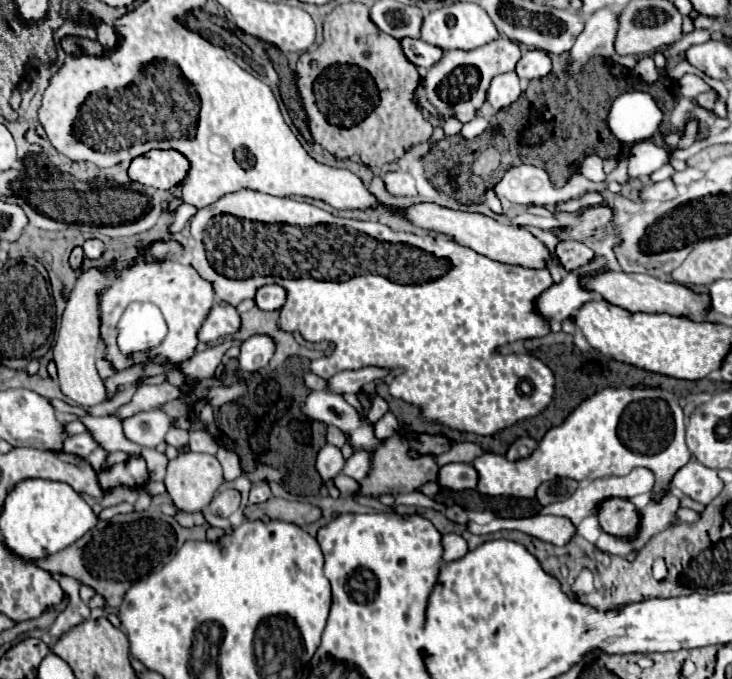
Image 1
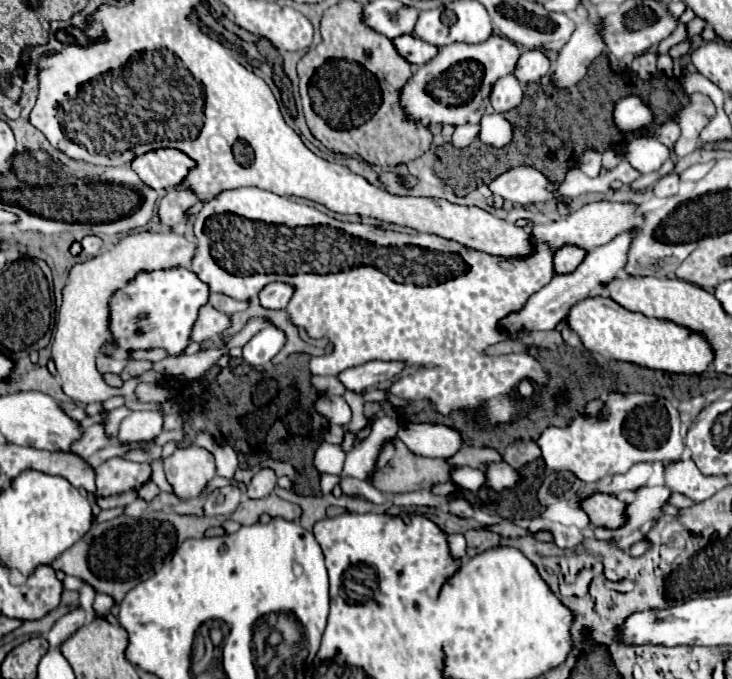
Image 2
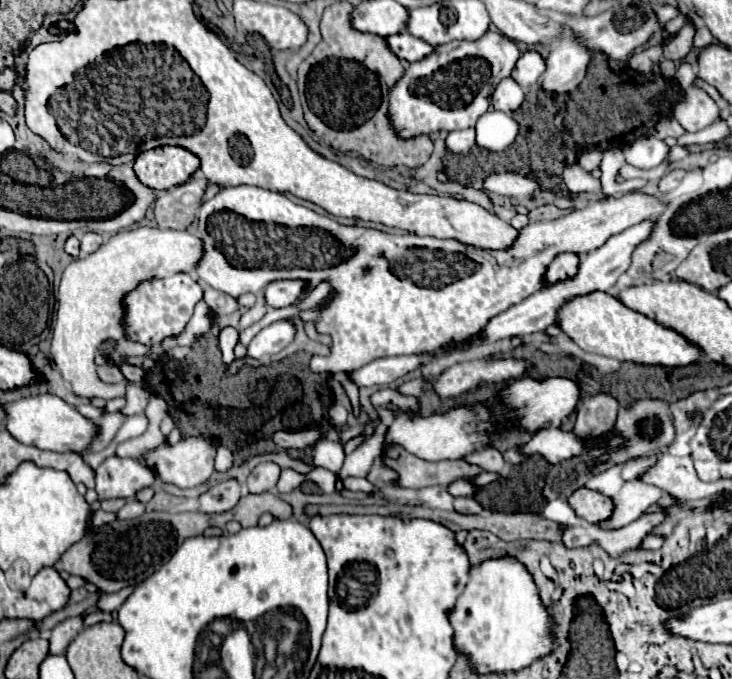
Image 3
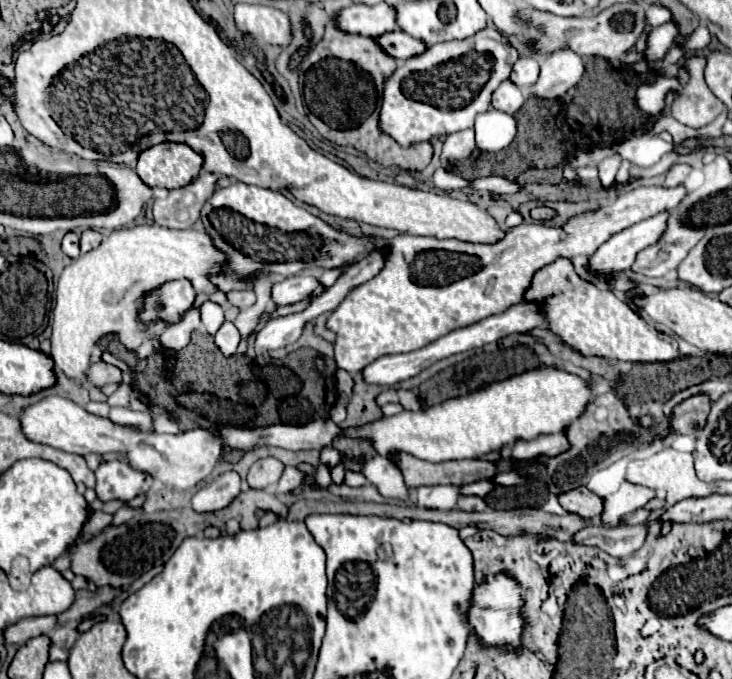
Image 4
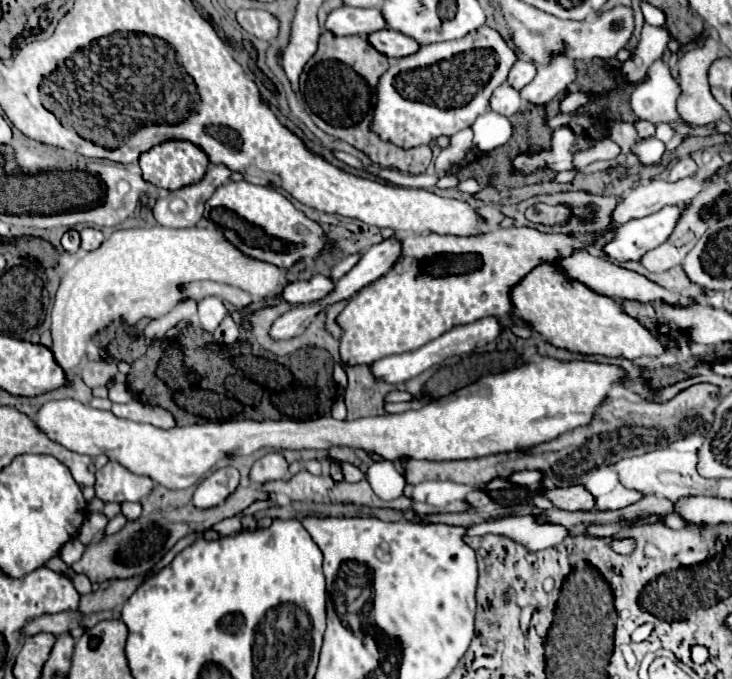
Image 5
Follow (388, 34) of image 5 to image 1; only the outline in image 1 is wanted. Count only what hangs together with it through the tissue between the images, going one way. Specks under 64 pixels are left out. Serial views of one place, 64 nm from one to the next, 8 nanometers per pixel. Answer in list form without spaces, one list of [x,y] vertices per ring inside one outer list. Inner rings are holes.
[[[404,38],[400,40],[402,42],[402,48],[404,48],[404,54],[406,58],[416,64],[418,68],[422,70],[428,70],[432,68],[436,62],[440,62],[444,50],[440,50],[438,46],[432,46],[432,44],[426,44],[424,40],[414,40],[414,38]]]

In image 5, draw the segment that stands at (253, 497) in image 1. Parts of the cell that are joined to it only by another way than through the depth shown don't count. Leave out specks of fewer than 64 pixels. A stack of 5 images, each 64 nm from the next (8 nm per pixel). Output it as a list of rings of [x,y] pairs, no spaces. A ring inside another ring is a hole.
[[[266,454],[264,458],[256,460],[250,470],[250,480],[258,486],[266,482],[284,480],[288,476],[288,462],[280,454]]]

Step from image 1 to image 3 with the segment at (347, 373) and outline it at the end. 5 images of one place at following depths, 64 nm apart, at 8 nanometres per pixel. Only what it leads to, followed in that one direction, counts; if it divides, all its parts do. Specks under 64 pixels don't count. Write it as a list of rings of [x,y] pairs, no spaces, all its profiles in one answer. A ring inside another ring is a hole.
[[[392,356],[392,358],[378,358],[370,364],[362,366],[348,374],[348,378],[358,386],[386,386],[394,380],[406,376],[408,372],[416,370],[420,364],[428,362],[428,356]]]

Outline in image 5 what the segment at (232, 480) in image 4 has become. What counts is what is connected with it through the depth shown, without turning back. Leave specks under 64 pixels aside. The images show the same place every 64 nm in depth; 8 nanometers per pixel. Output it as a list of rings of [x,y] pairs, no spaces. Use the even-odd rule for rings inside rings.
[[[220,468],[214,474],[210,474],[202,484],[196,488],[192,502],[196,508],[206,510],[206,508],[216,508],[226,502],[228,494],[232,494],[238,488],[240,474],[236,468]]]

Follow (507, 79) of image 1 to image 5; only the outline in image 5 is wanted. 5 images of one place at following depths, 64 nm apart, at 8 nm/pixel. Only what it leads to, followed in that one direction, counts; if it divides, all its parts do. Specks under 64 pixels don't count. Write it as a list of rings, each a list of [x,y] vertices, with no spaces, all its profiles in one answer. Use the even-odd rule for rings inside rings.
[[[508,82],[500,84],[494,94],[492,94],[492,100],[490,100],[490,106],[494,112],[498,114],[504,114],[504,116],[512,116],[520,110],[520,104],[522,104],[522,98],[520,98],[520,92],[512,86],[508,86]]]

